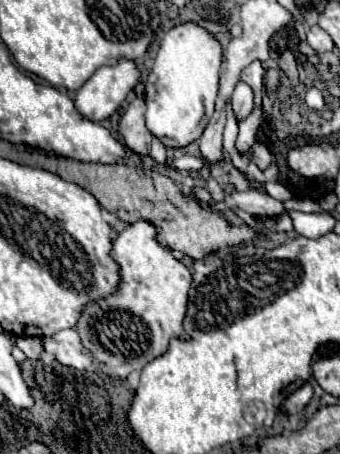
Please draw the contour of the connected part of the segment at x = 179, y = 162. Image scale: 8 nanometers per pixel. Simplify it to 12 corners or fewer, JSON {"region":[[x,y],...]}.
{"region":[[190,155],[170,159],[172,169],[202,171],[212,169],[204,157]]}

